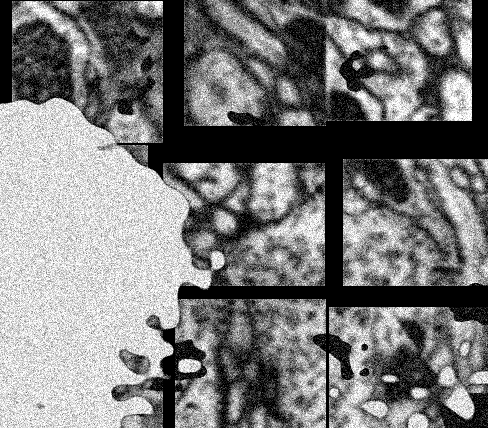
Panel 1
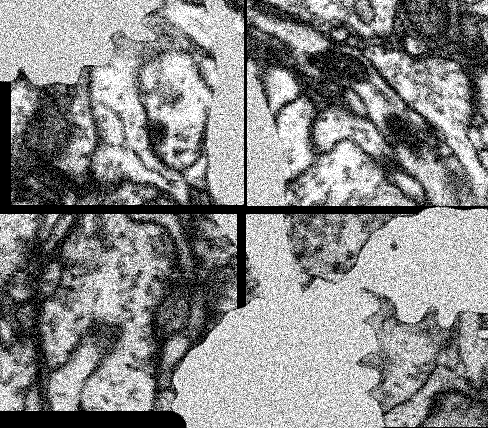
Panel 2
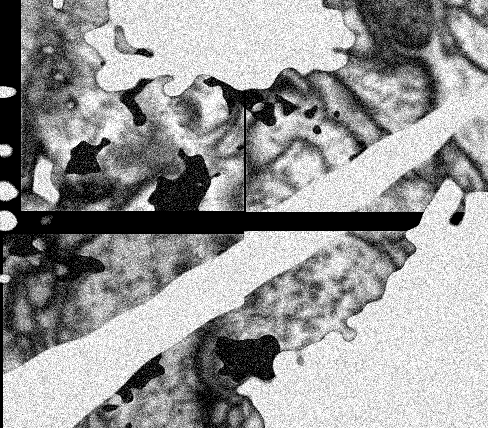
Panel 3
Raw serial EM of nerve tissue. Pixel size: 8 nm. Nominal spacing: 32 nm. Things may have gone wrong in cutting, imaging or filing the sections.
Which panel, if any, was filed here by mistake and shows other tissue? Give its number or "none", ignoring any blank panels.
none

